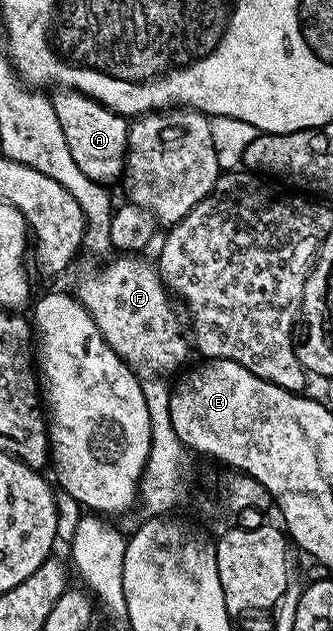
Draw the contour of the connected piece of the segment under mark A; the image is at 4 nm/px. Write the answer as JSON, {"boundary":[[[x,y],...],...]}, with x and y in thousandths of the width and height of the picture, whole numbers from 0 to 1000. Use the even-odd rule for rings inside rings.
{"boundary":[[[171,143],[153,157],[165,187],[177,187],[177,200],[189,200],[189,219],[201,219],[201,238],[213,238],[213,250],[225,250],[225,263],[288,292],[339,295],[348,285],[354,290],[375,271],[375,247],[387,239],[390,192],[246,146]]]}

